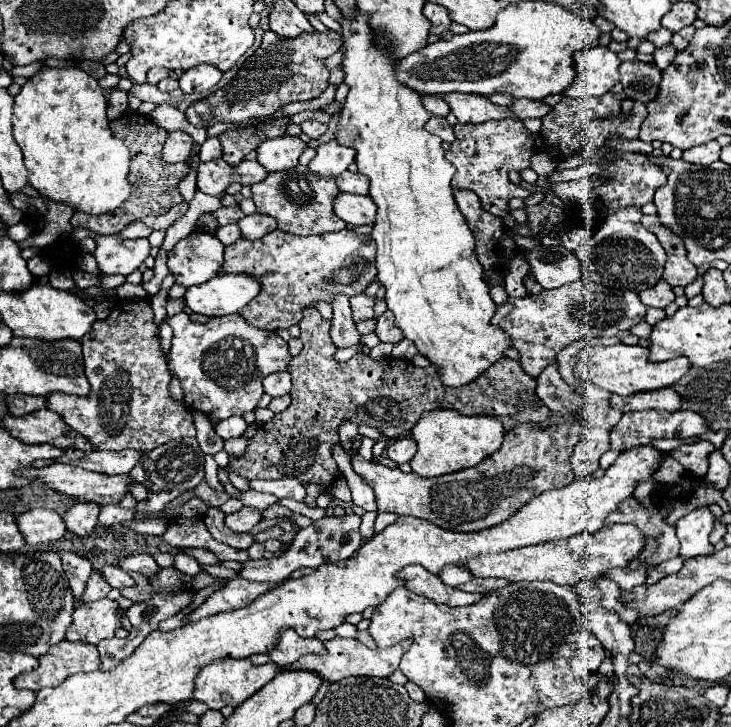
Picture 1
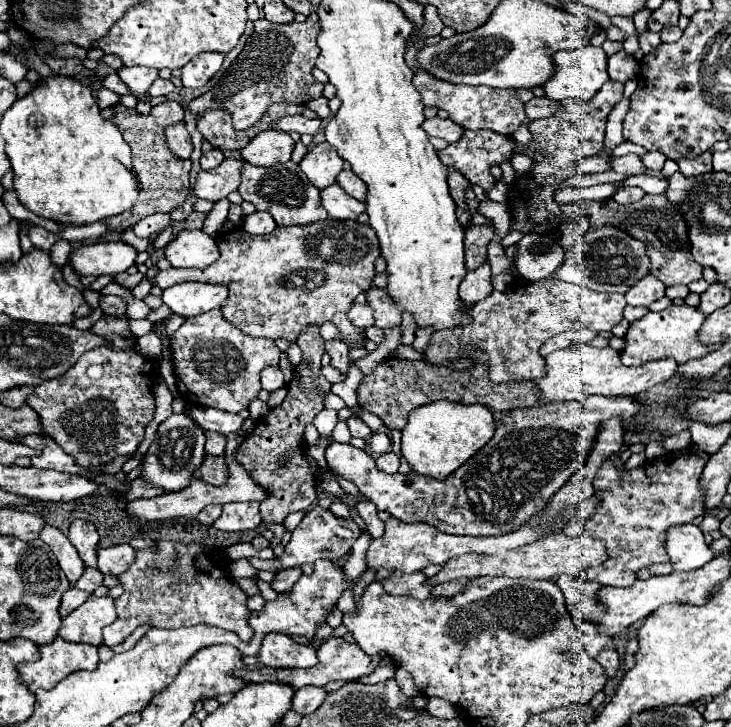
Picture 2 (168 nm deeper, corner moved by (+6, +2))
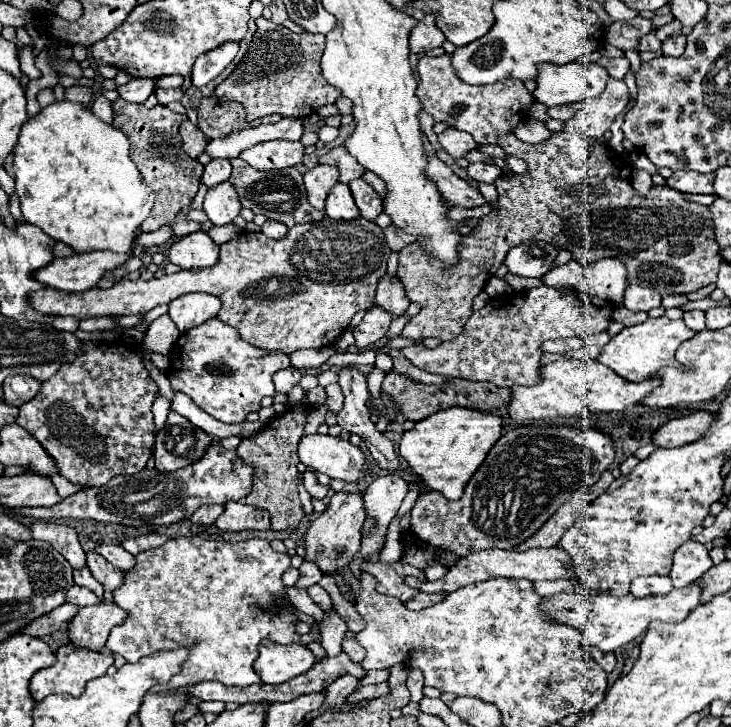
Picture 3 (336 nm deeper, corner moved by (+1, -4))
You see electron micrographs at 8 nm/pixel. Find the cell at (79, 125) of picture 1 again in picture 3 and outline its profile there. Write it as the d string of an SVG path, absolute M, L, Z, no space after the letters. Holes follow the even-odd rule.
M53 102L25 122L13 152L17 184L15 192L21 200L23 218L29 224L39 226L55 242L63 242L79 254L93 250L129 254L133 250L139 226L149 216L155 196L145 184L137 166L131 162L129 142L121 130L101 122L89 108L83 108L79 102Z

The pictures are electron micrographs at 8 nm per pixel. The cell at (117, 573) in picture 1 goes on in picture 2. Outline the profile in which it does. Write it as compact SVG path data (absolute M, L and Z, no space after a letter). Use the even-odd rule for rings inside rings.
M86 568L86 572L80 576L80 580L74 586L94 592L98 586L102 586L102 580L104 580L104 574L98 568Z

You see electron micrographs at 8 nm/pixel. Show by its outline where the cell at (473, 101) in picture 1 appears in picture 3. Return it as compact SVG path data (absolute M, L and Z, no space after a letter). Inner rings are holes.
M443 54L439 58L423 56L419 58L417 68L421 78L417 98L421 100L423 110L427 110L435 122L445 122L451 128L469 132L477 144L497 144L499 136L517 128L533 102L533 96L527 92L523 82L515 78L505 78L489 86L473 86L463 82L451 66L451 54Z

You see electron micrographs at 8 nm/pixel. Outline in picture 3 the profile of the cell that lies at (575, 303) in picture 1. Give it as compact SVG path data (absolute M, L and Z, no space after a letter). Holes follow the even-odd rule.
M549 286L517 292L507 298L489 300L481 310L475 310L467 320L463 332L449 342L429 350L423 344L403 348L403 356L417 368L431 374L455 376L475 382L493 382L501 388L515 384L533 386L539 382L541 344L551 338L569 338L581 334L599 334L611 322L611 306L589 306L575 290L555 290Z

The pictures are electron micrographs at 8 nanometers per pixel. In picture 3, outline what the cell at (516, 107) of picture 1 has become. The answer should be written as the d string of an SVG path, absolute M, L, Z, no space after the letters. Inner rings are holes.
M577 104L553 106L553 108L549 108L549 116L551 116L551 118L555 118L555 120L561 120L561 122L565 122L565 120L573 118L573 114L575 114L577 110L579 110L579 106L577 106Z

